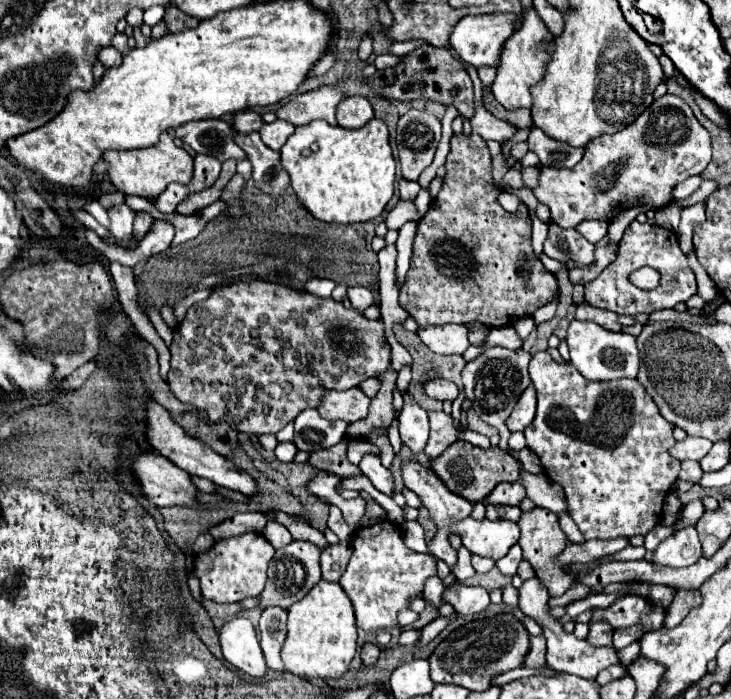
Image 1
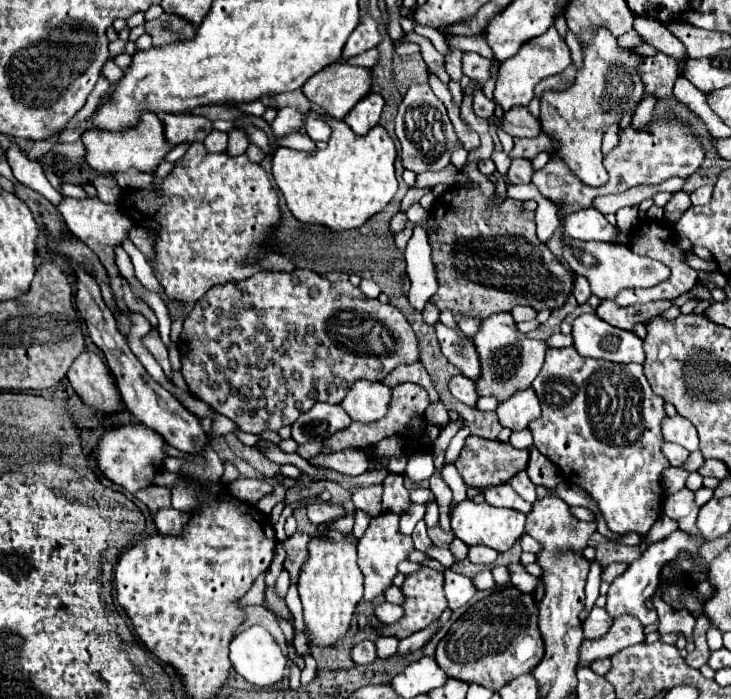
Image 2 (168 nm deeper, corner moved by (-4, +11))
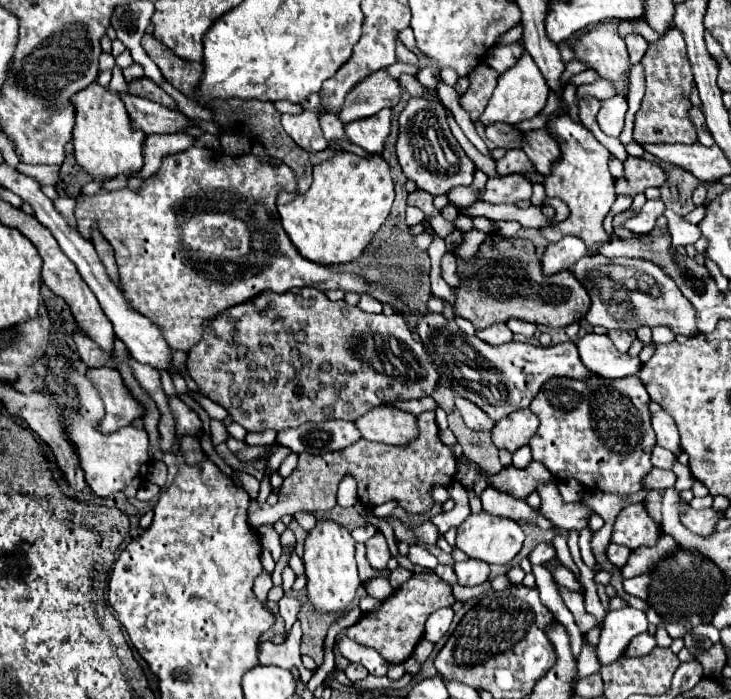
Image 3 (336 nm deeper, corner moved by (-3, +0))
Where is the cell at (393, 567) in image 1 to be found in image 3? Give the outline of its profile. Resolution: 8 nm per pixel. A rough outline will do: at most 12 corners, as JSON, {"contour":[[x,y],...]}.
{"contour":[[375,532],[367,542],[367,560],[383,570],[391,558],[385,536]]}

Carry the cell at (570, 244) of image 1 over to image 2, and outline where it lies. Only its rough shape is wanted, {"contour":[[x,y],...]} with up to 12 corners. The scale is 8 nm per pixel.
{"contour":[[562,239],[570,269],[592,293],[654,287],[668,267],[628,245]]}

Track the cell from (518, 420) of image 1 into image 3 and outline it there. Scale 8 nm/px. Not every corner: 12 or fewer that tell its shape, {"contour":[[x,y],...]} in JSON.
{"contour":[[527,408],[493,428],[493,444],[511,454],[527,446],[539,418]]}

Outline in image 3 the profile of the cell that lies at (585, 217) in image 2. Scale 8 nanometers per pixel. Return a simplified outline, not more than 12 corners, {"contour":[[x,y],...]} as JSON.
{"contour":[[581,240],[549,244],[541,258],[545,276],[571,270],[585,256]]}

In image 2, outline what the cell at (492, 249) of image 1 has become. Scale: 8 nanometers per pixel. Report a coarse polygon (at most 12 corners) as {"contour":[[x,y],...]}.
{"contour":[[478,133],[432,207],[438,291],[462,317],[562,307],[574,277],[538,241],[534,211],[492,201],[478,171],[494,143]]}

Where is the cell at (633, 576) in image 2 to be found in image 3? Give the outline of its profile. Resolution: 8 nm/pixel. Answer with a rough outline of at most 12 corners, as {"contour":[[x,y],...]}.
{"contour":[[611,610],[597,646],[599,664],[617,662],[633,636],[647,630],[645,612]]}

